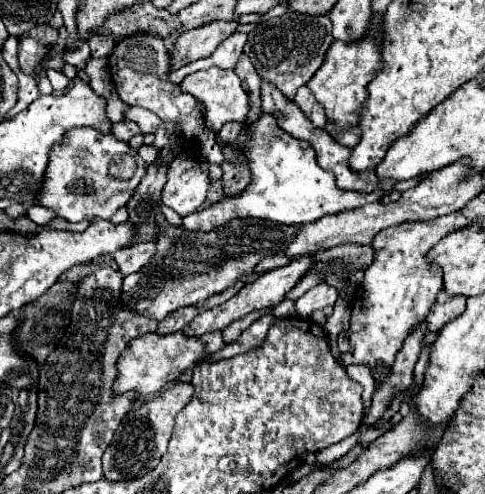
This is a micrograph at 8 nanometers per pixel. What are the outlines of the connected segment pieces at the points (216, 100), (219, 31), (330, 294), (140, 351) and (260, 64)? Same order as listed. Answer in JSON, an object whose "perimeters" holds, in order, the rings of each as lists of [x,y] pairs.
{"perimeters":[[[[210,67],[206,71],[196,71],[188,77],[184,77],[182,81],[182,89],[190,95],[194,95],[196,99],[200,99],[206,105],[206,125],[212,131],[218,131],[224,123],[236,121],[236,123],[248,123],[250,119],[250,95],[248,91],[242,87],[240,77],[232,71],[232,69],[218,69],[218,67]]],[[[212,21],[212,23],[206,23],[202,27],[182,33],[172,51],[174,69],[178,69],[190,61],[212,55],[214,49],[238,29],[238,25],[240,23],[236,23],[236,21]]],[[[318,283],[296,301],[296,311],[300,317],[310,317],[314,309],[324,309],[326,305],[334,305],[336,297],[338,297],[336,287],[328,283]]],[[[182,331],[168,333],[168,335],[142,335],[134,341],[130,341],[130,347],[120,355],[118,359],[118,379],[114,383],[114,393],[126,393],[136,391],[138,397],[156,393],[174,379],[178,379],[188,367],[198,363],[198,359],[204,359],[224,347],[222,331],[210,331],[200,337],[186,337]]],[[[288,11],[282,17],[258,23],[248,35],[244,51],[250,55],[250,59],[254,59],[254,67],[262,79],[274,83],[288,99],[294,99],[298,87],[308,83],[322,65],[332,41],[332,23],[328,15],[304,15]]]]}

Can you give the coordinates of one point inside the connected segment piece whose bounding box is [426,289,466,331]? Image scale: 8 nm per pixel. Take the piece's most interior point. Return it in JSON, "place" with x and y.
{"place":[447,307]}

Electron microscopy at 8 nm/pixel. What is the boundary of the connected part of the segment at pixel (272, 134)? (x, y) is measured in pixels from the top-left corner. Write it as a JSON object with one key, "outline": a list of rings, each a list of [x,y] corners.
{"outline":[[[260,115],[250,127],[244,127],[238,135],[238,143],[248,151],[250,173],[252,181],[240,195],[226,195],[220,201],[212,203],[210,207],[202,207],[186,217],[182,217],[182,227],[188,231],[212,231],[220,229],[232,219],[270,219],[282,225],[294,223],[312,223],[326,213],[338,213],[344,209],[356,209],[360,205],[380,201],[386,193],[376,189],[372,193],[358,193],[358,191],[344,191],[338,189],[334,175],[324,171],[316,163],[314,149],[286,131],[278,127],[272,115]]]}

